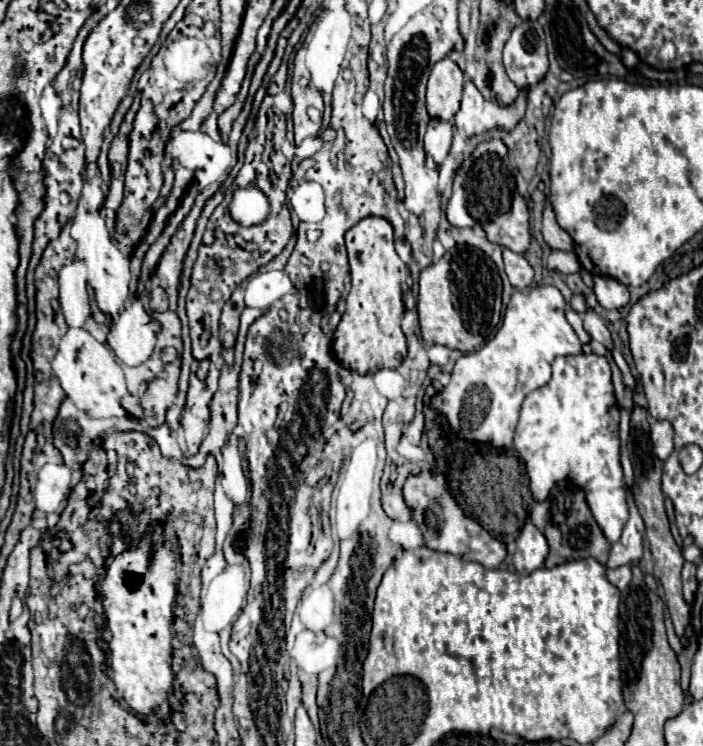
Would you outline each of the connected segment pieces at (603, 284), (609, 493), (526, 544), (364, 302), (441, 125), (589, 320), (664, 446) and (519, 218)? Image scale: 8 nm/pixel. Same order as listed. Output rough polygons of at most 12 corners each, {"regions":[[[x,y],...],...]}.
{"regions":[[[593,278],[599,304],[629,304],[613,278]],[[555,358],[513,447],[535,500],[587,492],[605,538],[629,510],[605,358]],[[529,520],[517,538],[513,566],[531,574],[549,550],[541,530]],[[393,226],[345,234],[351,292],[333,352],[359,374],[397,368],[409,266]],[[431,118],[425,152],[441,164],[451,148],[453,124]],[[593,308],[585,312],[585,330],[613,350],[611,334]],[[667,420],[651,426],[653,450],[661,460],[673,452],[675,430]],[[489,140],[455,176],[447,220],[481,224],[491,242],[523,254],[528,205],[517,170]]]}

